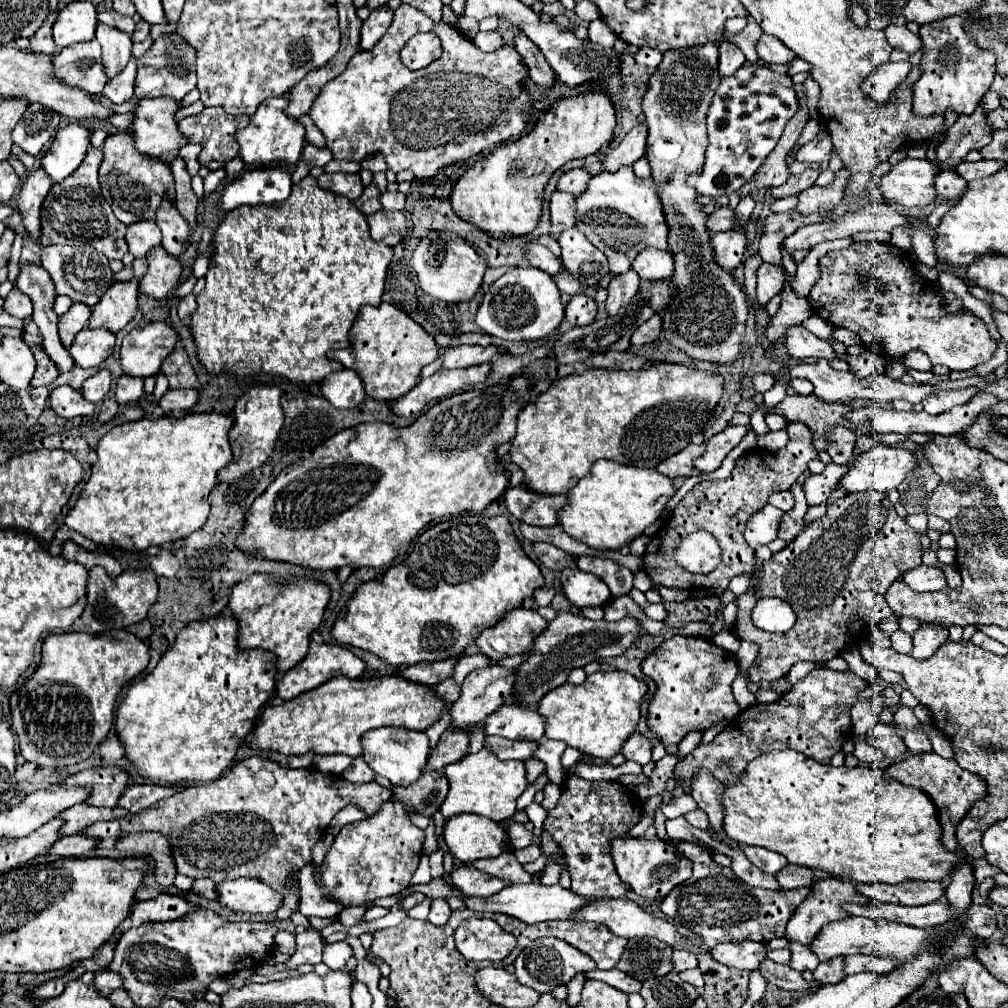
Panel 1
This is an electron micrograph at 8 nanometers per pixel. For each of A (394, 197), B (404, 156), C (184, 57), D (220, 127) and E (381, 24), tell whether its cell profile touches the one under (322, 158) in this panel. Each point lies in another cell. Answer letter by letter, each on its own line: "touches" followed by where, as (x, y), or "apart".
A: apart
B: touches (330, 150)
C: apart
D: apart
E: apart

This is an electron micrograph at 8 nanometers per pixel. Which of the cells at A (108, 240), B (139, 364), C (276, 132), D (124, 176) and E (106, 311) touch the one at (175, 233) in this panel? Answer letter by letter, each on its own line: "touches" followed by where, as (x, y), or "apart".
A: apart
B: apart
C: apart
D: touches (161, 202)
E: apart

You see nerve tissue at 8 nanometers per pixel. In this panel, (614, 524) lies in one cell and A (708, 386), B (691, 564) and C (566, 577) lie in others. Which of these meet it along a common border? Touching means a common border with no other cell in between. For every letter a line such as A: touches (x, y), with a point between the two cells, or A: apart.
A: touches (613, 461)
B: apart
C: apart

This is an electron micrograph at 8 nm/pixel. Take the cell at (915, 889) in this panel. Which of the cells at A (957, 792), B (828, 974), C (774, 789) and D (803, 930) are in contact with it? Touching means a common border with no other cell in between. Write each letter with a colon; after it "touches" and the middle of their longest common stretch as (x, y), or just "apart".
A: apart
B: apart
C: touches (900, 882)
D: touches (861, 892)

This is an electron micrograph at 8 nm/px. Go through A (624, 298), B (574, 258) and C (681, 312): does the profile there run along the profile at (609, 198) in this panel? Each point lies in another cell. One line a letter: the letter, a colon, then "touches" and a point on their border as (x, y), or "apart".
A: touches (625, 272)
B: touches (594, 246)
C: touches (663, 211)

